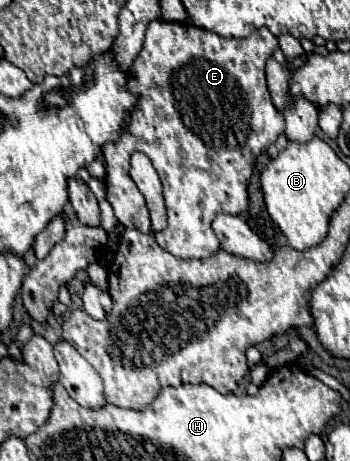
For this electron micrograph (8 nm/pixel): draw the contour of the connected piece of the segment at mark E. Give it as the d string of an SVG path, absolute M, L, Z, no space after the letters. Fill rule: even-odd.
M153 20L145 32L145 44L143 44L143 50L139 52L139 56L135 58L133 62L133 74L135 78L129 82L129 90L133 94L141 94L139 98L139 104L135 108L135 112L131 114L131 122L129 126L123 130L119 142L111 142L111 144L105 144L103 146L103 156L105 156L105 170L107 170L107 176L105 176L105 186L107 186L107 200L109 204L113 206L115 210L115 216L119 218L119 222L125 226L125 228L135 228L143 234L151 234L151 218L147 218L147 204L143 202L143 196L139 192L139 188L135 186L135 182L131 180L129 176L129 168L131 168L131 152L143 152L153 168L157 170L159 178L161 178L161 184L163 184L163 198L165 198L165 208L167 208L167 228L153 234L157 244L171 252L173 256L177 258L209 258L213 252L217 252L221 248L221 242L217 240L217 234L213 232L211 224L215 220L217 214L233 214L233 216L247 216L249 214L249 196L247 196L247 186L249 186L249 178L251 178L251 172L253 172L253 162L257 160L259 154L263 154L285 130L285 120L281 118L281 114L277 112L277 108L273 106L271 102L271 96L269 96L269 90L267 90L267 82L265 82L265 62L267 58L273 54L273 50L277 48L277 38L269 32L269 28L259 28L255 30L251 36L247 38L229 38L225 40L223 36L217 36L215 32L205 32L203 28L197 28L193 24L185 24L185 22L165 22L165 20Z

